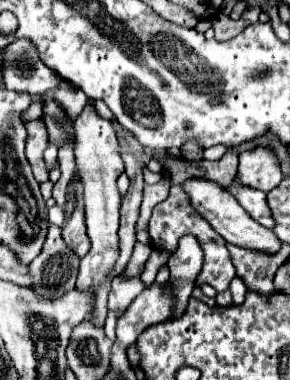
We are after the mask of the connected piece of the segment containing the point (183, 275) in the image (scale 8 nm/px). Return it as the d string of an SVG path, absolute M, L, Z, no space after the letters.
M184 235L178 241L176 251L168 259L168 269L170 269L170 281L174 283L174 317L186 309L186 303L190 299L190 293L194 289L194 281L202 269L204 261L204 251L194 235Z

